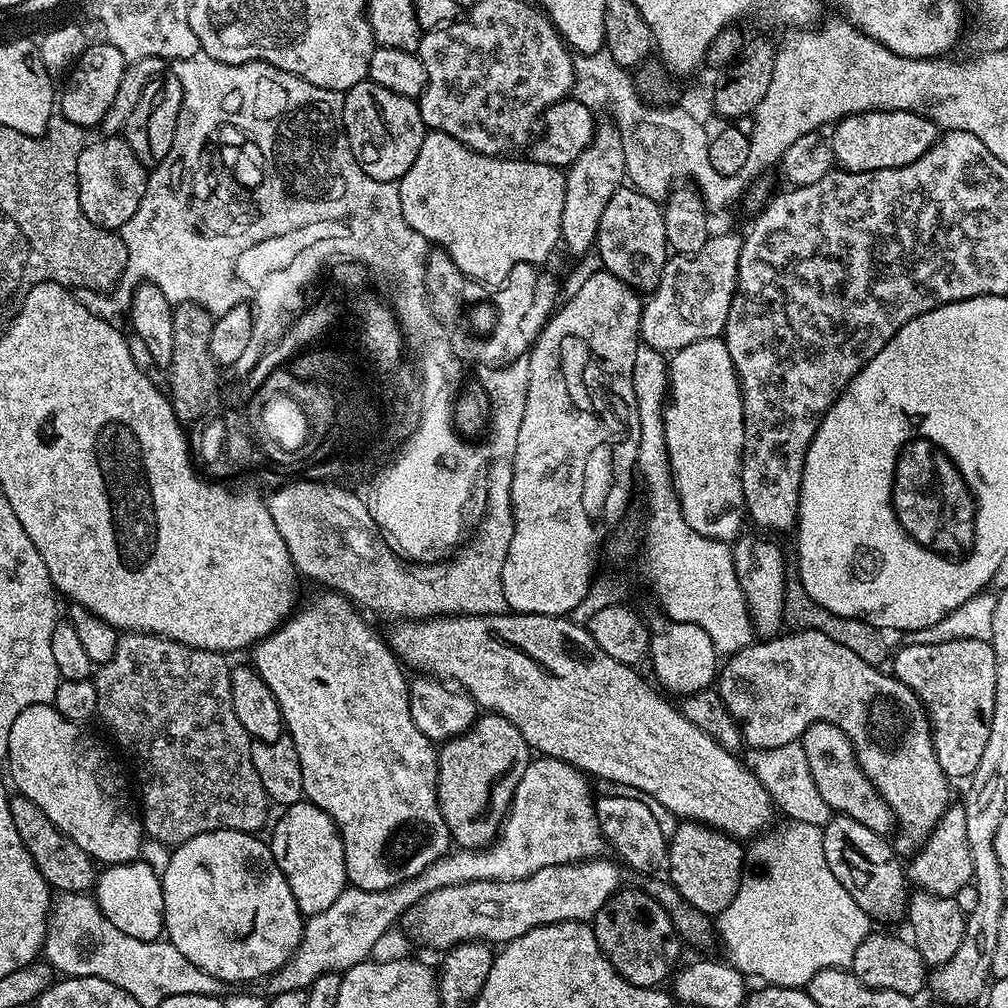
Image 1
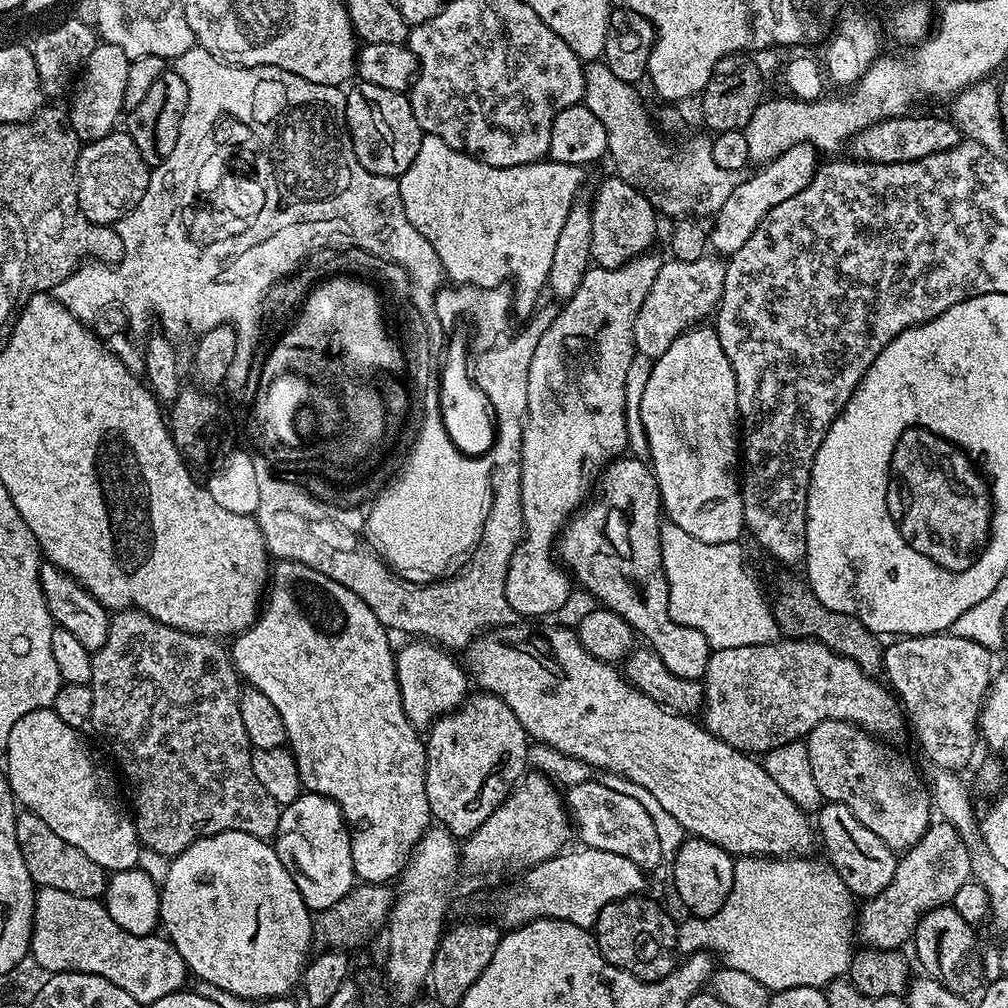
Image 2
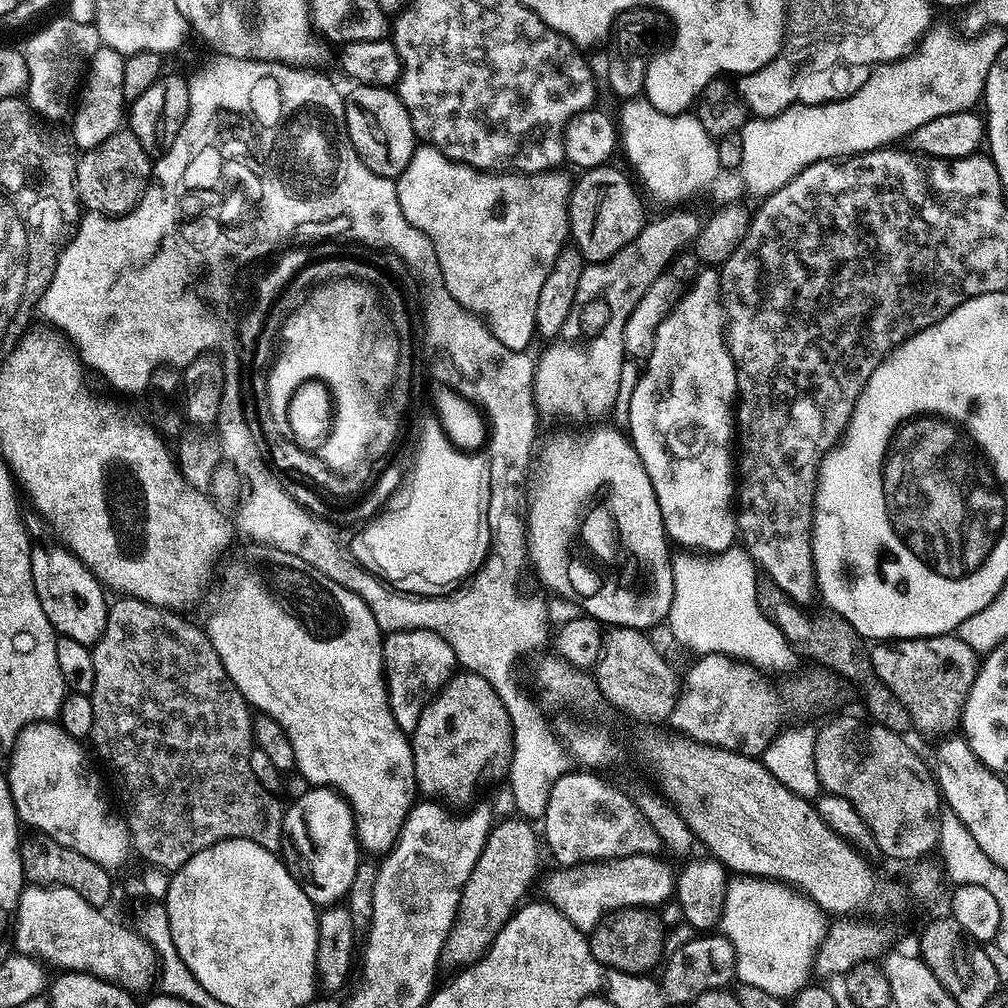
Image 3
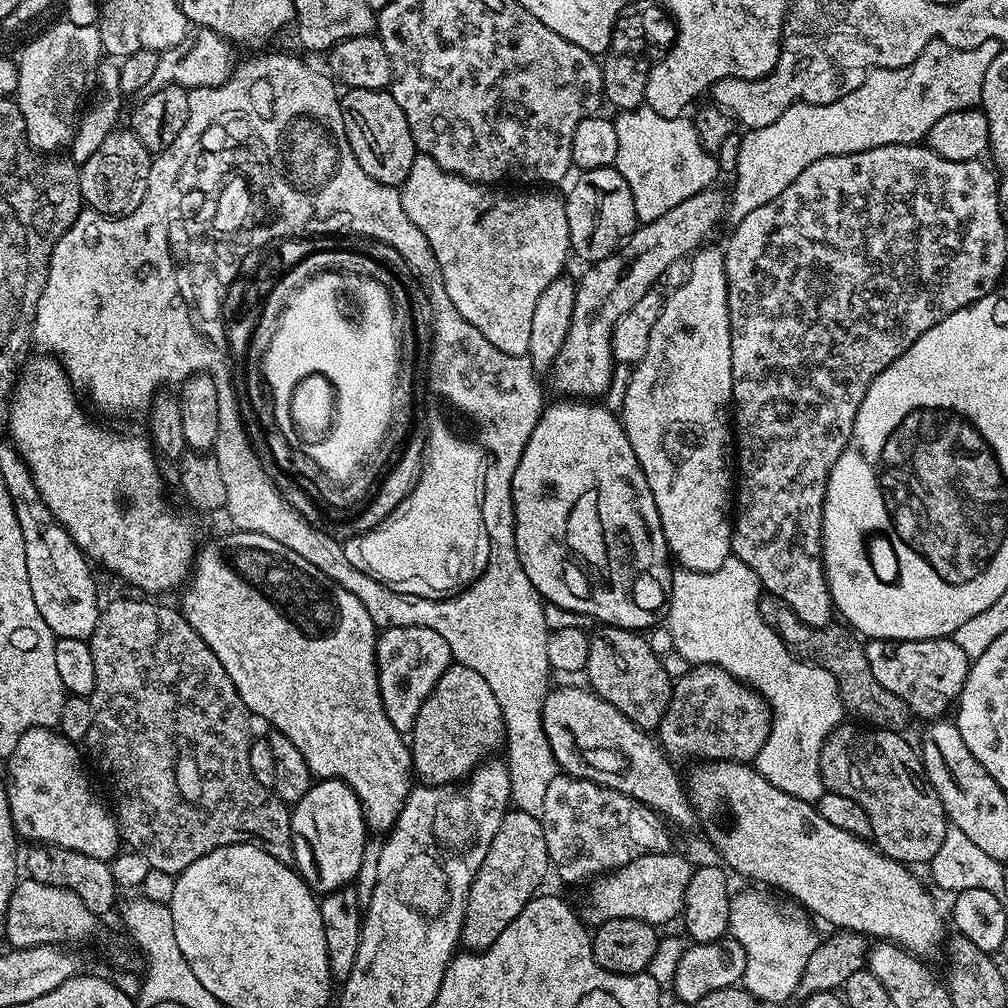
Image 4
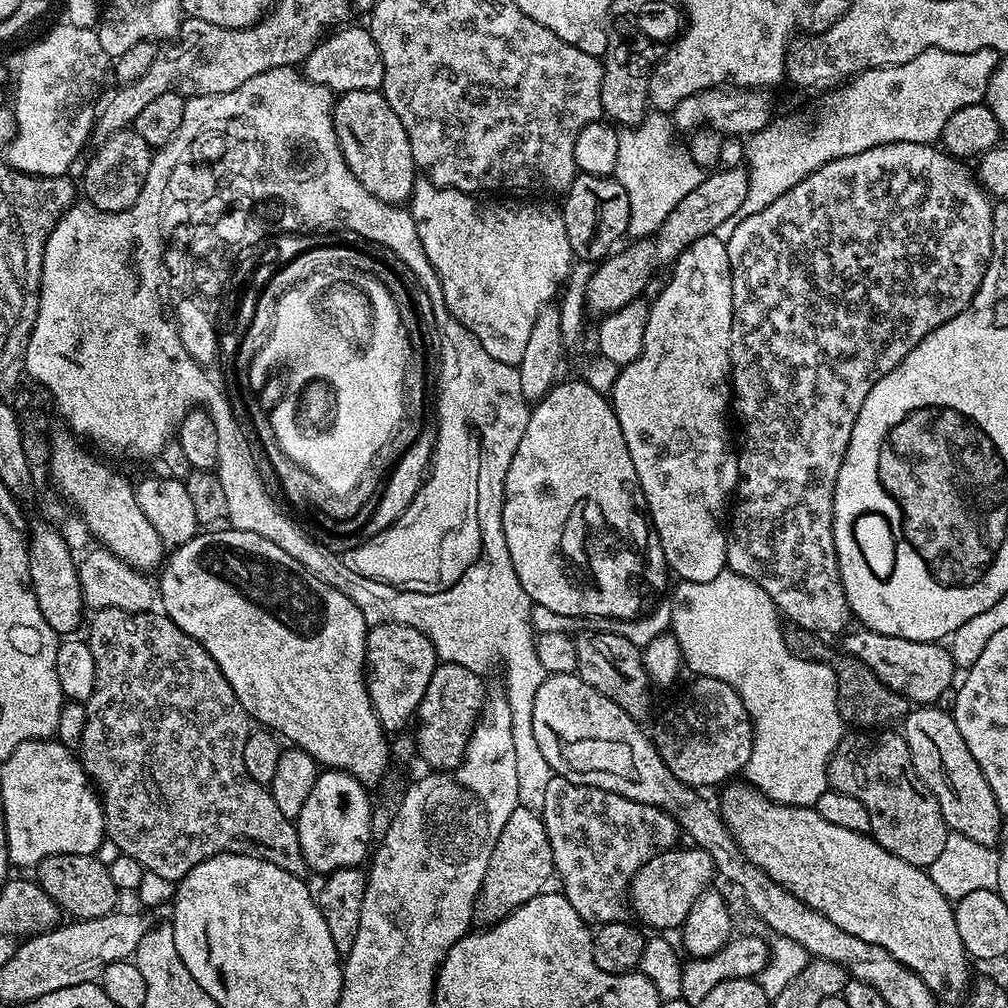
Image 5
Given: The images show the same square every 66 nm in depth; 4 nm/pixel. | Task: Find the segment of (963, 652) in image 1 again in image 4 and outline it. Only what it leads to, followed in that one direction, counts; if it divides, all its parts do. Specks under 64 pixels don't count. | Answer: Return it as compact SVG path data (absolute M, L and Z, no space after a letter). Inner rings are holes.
M937 638L935 640L874 640L869 639L864 644L866 662L870 662L870 670L874 670L874 678L890 690L890 694L898 694L902 702L906 702L913 717L932 722L945 715L944 711L951 709L960 699L960 692L968 681L970 657L962 654L961 648L951 638Z

